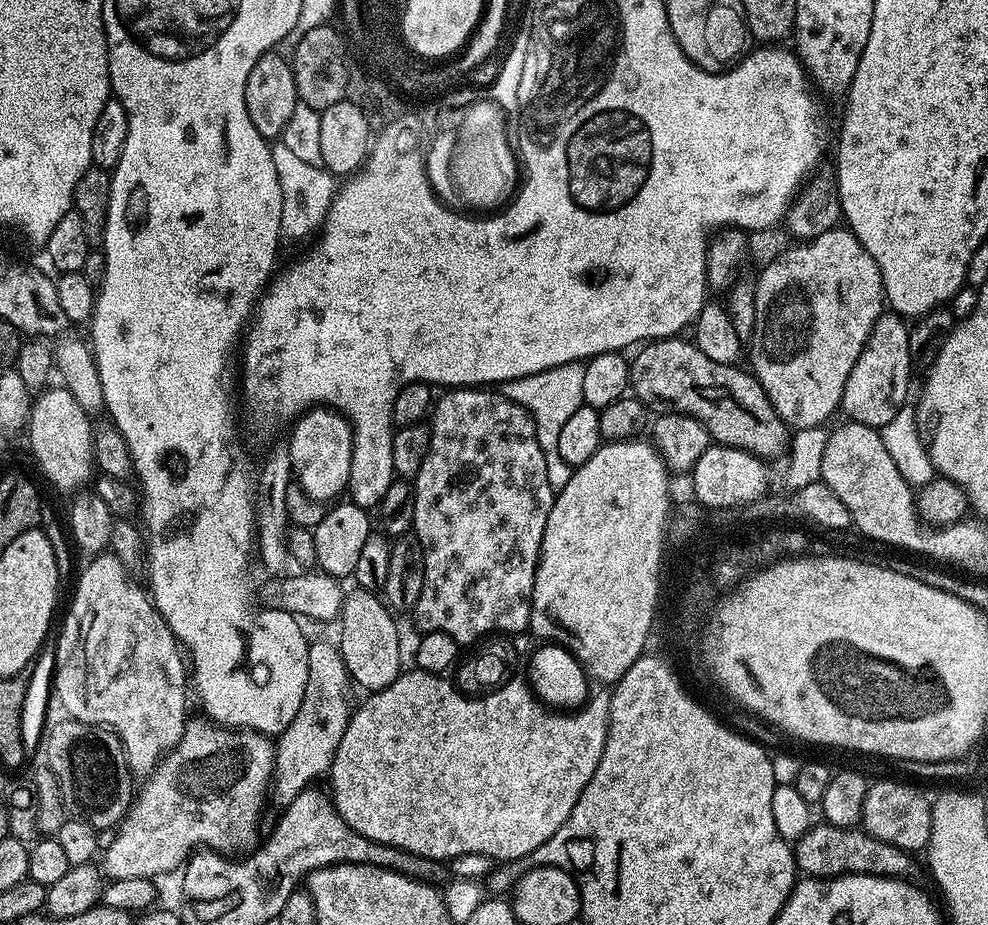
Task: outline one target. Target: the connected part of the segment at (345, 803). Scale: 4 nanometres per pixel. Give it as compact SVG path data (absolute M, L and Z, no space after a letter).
M404 670L394 682L365 697L360 709L357 712L355 709L349 715L346 734L342 734L342 742L338 742L338 750L332 759L330 777L332 776L333 792L330 792L330 799L336 806L336 813L355 832L374 842L389 844L437 862L450 862L455 856L462 854L482 854L489 856L493 862L531 857L532 852L545 844L556 833L558 826L562 826L562 822L570 818L570 810L574 810L582 790L586 790L586 782L594 778L594 770L598 770L598 762L602 762L602 750L606 746L610 714L610 696L607 691L600 692L597 696L596 693L589 695L583 707L557 710L545 704L531 687L508 684L502 695L492 696L492 700L480 700L480 704L475 704L469 700L460 700L460 696L454 691L452 680L443 675Z

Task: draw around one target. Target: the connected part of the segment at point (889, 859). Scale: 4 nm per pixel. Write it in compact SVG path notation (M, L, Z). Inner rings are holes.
M827 822L813 823L806 834L794 844L796 867L808 878L831 878L834 876L891 876L912 878L916 864L911 855L874 838L869 832L855 828L836 828Z

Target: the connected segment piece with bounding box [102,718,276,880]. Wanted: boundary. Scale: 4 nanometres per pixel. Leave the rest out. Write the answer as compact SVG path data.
M199 718L189 719L184 726L184 733L175 748L171 752L165 755L164 759L161 760L159 767L156 768L155 772L151 776L147 777L144 789L139 789L137 796L132 801L131 808L128 809L128 815L120 821L116 828L117 838L111 847L102 853L102 872L108 880L121 880L122 878L138 878L139 876L146 876L149 878L157 878L163 872L172 872L181 867L187 861L190 853L197 846L220 846L220 843L227 838L228 832L232 832L236 828L236 824L240 824L244 819L247 818L251 812L256 812L260 808L260 803L264 800L264 791L269 791L270 781L274 776L274 765L276 762L276 753L274 751L274 744L269 737L261 736L259 732L249 732L247 730L229 730L223 726L217 726L207 719Z

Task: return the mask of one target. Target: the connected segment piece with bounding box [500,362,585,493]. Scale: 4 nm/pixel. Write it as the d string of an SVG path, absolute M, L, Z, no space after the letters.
M583 363L563 364L539 372L537 375L528 375L526 378L510 380L501 385L500 388L504 396L518 402L534 417L538 444L546 461L546 474L553 493L558 493L564 489L566 482L570 482L574 471L573 465L567 464L562 458L562 454L558 454L558 437L562 426L574 414L574 410L578 410L585 403L582 394L583 373Z

